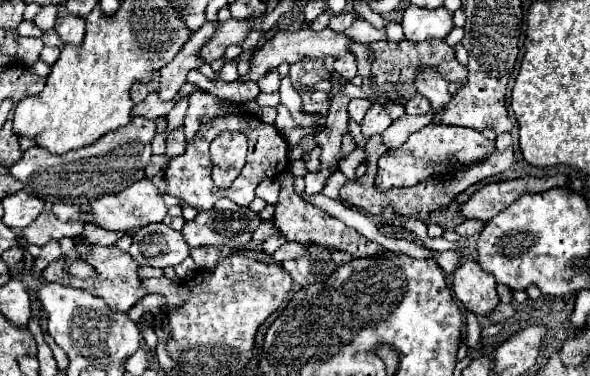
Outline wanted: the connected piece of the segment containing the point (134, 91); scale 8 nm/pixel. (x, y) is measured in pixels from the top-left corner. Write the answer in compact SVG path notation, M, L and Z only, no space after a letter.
M154 71L152 73L152 81L150 83L134 83L132 89L130 89L130 95L132 95L132 101L134 103L140 103L144 101L144 97L152 91L158 91L158 83L160 83L160 71Z

